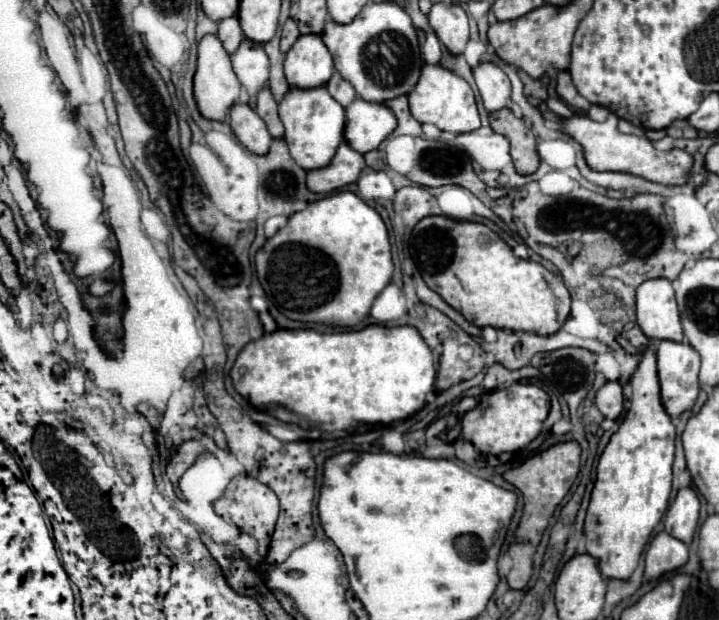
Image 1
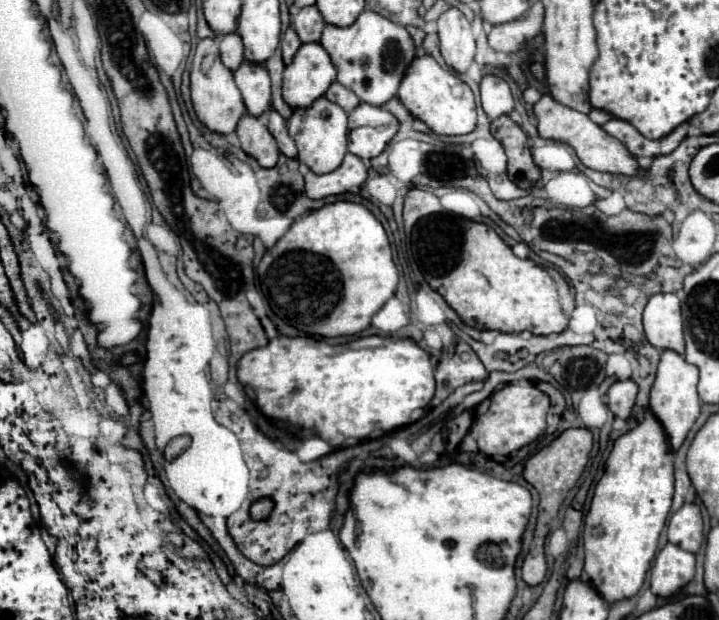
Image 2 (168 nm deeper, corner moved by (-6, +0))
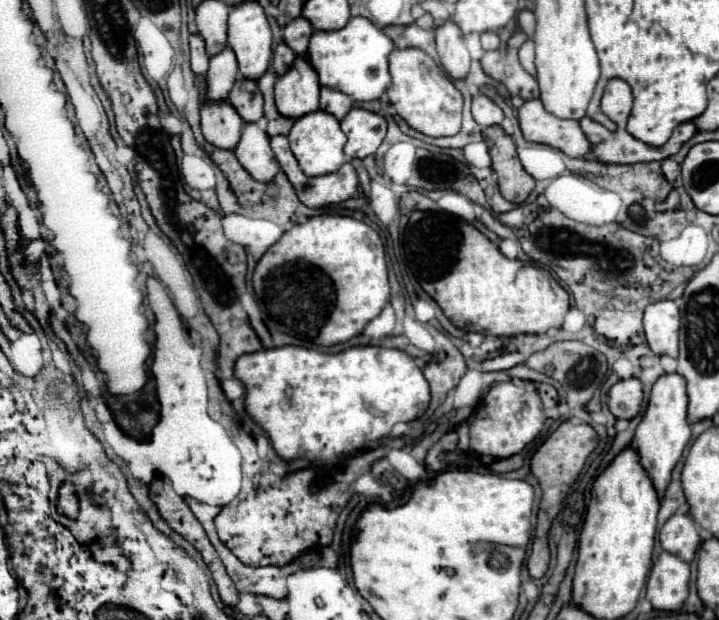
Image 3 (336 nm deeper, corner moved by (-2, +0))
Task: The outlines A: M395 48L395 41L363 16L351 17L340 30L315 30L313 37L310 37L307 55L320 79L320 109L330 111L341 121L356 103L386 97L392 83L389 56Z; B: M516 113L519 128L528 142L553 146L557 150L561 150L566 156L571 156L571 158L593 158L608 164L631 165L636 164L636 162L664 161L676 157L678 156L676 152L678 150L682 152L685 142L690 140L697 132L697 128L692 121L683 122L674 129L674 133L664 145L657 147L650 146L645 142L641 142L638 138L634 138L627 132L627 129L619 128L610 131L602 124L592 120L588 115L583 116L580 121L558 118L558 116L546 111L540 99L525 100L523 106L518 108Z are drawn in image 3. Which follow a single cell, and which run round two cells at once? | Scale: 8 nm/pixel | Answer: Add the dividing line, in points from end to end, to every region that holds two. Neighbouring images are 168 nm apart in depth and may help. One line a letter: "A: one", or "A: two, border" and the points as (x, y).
A: two, border (321, 86), (326, 85), (334, 89), (343, 90), (355, 103)
B: two, border (580, 121), (579, 125), (591, 145), (590, 157)

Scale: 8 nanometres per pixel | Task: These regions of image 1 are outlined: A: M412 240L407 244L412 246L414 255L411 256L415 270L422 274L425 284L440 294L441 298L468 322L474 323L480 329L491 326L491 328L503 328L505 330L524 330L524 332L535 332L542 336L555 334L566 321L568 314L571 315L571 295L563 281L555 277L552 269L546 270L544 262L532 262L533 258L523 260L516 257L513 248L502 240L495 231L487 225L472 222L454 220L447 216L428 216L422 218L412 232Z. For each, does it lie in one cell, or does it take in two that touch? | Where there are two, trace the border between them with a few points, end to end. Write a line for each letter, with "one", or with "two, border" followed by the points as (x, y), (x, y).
A: one

